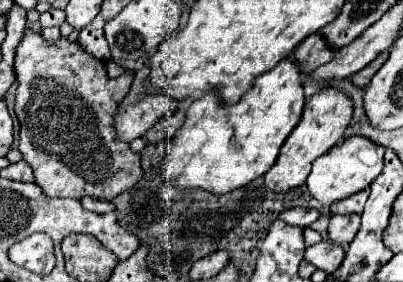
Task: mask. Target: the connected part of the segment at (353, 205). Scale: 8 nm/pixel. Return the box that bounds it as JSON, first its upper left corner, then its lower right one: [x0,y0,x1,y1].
[330,191,368,215]

